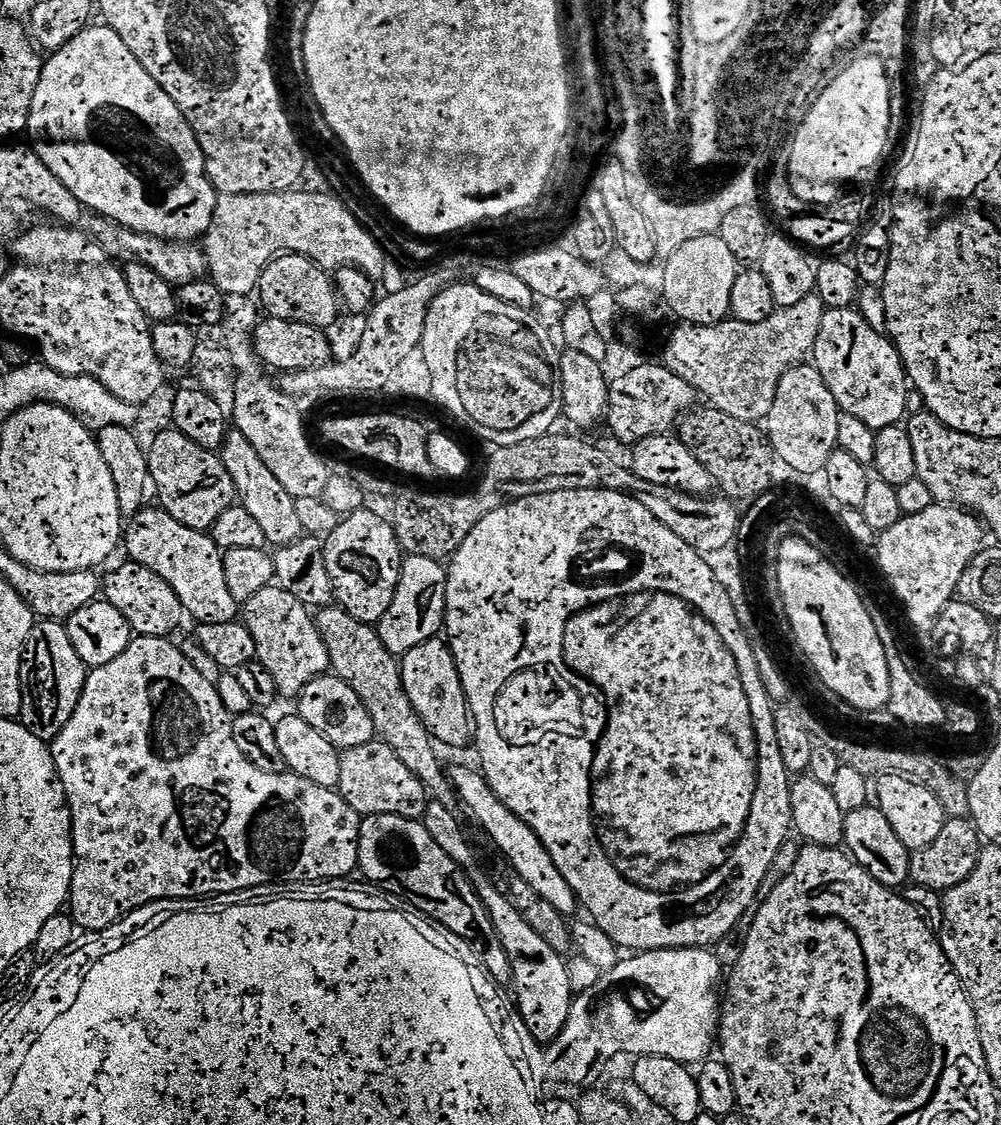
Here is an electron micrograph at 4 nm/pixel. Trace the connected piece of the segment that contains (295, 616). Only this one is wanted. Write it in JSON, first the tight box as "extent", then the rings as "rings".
{"extent":[242,586,314,697],"rings":[[[269,586],[258,590],[250,602],[242,605],[242,623],[248,628],[248,638],[254,649],[254,656],[272,675],[272,684],[284,696],[299,697],[300,691],[314,679],[312,672],[312,640],[314,644],[314,616],[308,605],[298,602],[294,594],[282,590],[279,586]]]}

